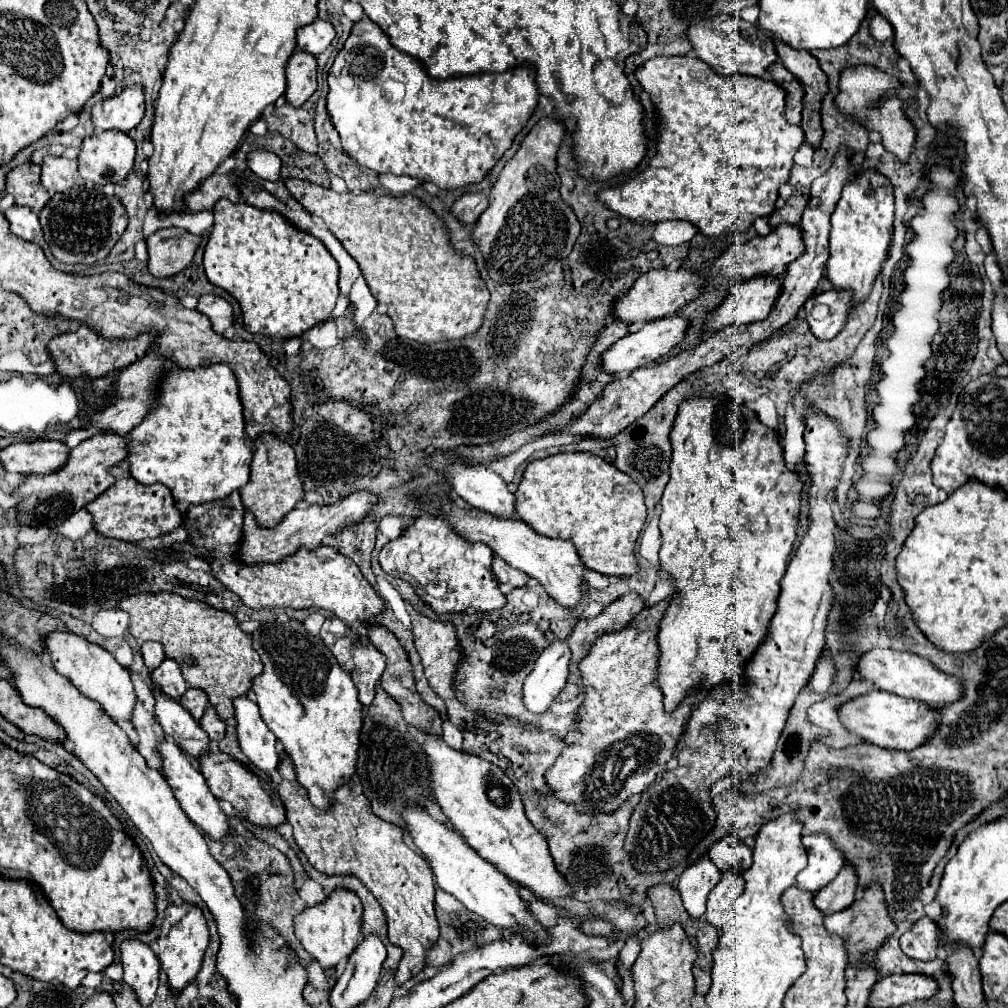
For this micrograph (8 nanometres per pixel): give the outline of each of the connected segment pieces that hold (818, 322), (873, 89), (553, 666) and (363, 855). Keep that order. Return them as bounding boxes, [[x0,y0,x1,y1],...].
[[804,292,850,340],[836,66,916,160],[522,640,570,714],[274,756,438,984]]

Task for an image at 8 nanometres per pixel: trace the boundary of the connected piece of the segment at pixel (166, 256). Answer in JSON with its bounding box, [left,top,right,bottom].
[148,228,200,278]

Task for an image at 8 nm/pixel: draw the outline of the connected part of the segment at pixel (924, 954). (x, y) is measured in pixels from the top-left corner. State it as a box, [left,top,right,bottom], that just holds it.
[900,916,938,960]

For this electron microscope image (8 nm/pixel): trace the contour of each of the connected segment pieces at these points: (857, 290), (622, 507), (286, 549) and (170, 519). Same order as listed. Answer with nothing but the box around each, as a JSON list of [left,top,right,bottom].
[[826,170,894,306],[514,452,646,576],[238,492,376,564],[86,462,182,542]]

